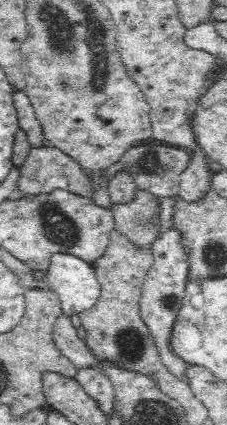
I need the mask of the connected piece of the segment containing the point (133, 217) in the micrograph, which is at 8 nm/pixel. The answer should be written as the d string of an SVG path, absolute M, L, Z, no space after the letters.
M138 190L131 202L114 205L111 209L114 228L140 248L151 248L161 236L161 229L152 228L152 216L156 212L152 194Z

